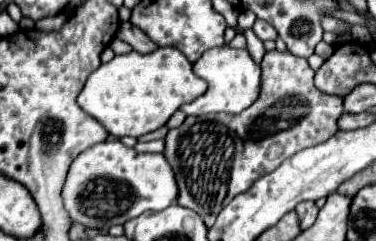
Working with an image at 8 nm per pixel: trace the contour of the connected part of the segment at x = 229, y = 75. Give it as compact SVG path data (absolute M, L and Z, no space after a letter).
M227 45L215 47L203 53L203 57L193 65L193 71L197 77L205 79L209 83L209 89L197 97L195 101L181 107L187 115L201 115L201 113L241 113L247 109L261 91L261 67L251 59L247 49L231 49Z

